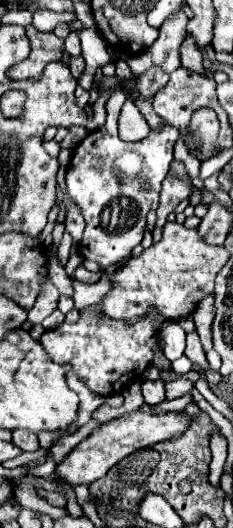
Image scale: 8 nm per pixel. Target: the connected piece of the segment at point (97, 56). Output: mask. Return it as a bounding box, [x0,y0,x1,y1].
[76,27,114,91]

